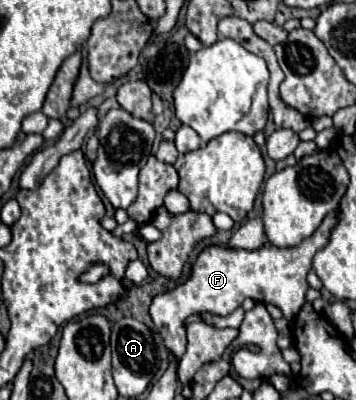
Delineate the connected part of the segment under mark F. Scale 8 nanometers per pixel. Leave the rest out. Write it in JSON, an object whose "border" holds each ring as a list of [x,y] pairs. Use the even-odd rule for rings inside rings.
{"border":[[[339,211],[329,213],[321,227],[305,239],[301,245],[291,247],[291,249],[281,249],[273,245],[265,245],[257,251],[245,251],[245,249],[229,249],[229,247],[219,247],[211,245],[207,247],[195,261],[189,279],[163,293],[157,295],[151,303],[151,319],[159,331],[159,335],[165,341],[165,347],[175,355],[181,357],[185,353],[185,325],[183,321],[193,315],[193,313],[203,313],[211,311],[217,315],[229,315],[237,307],[241,307],[243,299],[251,297],[259,303],[271,303],[281,309],[283,317],[287,321],[293,321],[299,313],[299,309],[305,303],[305,291],[309,289],[307,285],[307,273],[311,269],[313,255],[321,251],[331,237],[331,231],[335,229],[339,221]]]}

